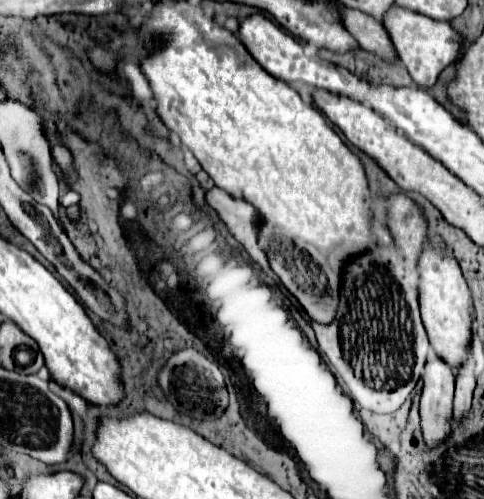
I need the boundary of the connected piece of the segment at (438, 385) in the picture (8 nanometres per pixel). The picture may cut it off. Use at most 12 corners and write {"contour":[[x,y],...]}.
{"contour":[[429,356],[423,374],[421,426],[439,444],[453,414],[455,370]]}

